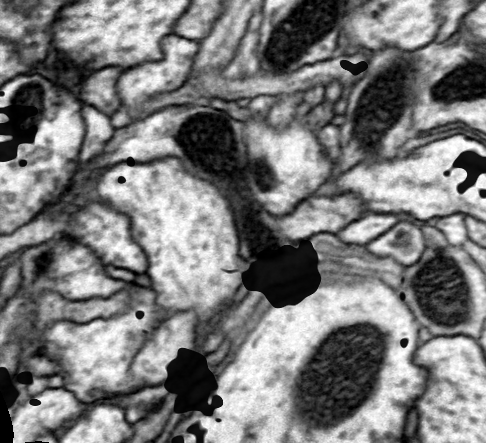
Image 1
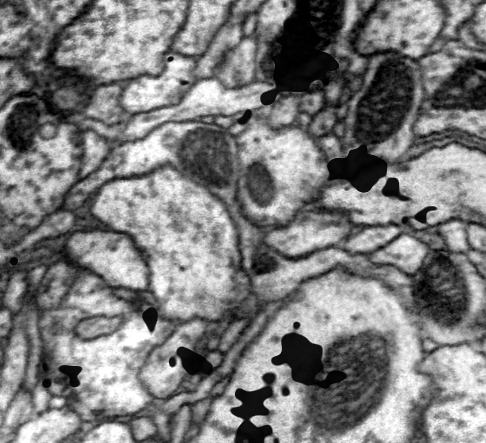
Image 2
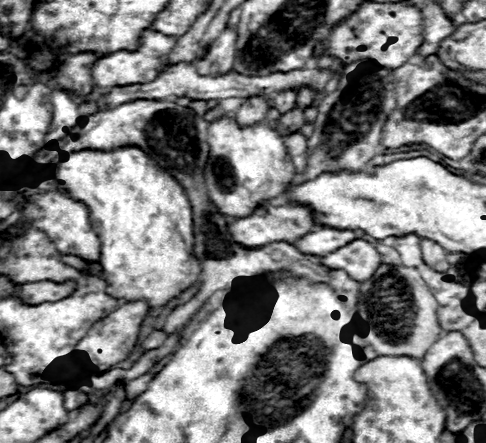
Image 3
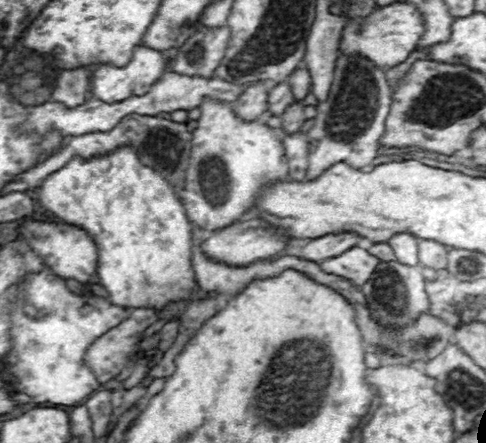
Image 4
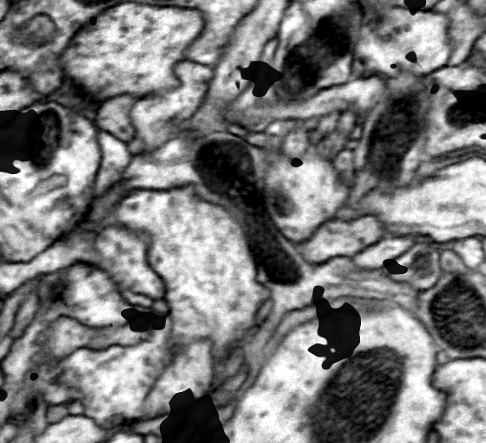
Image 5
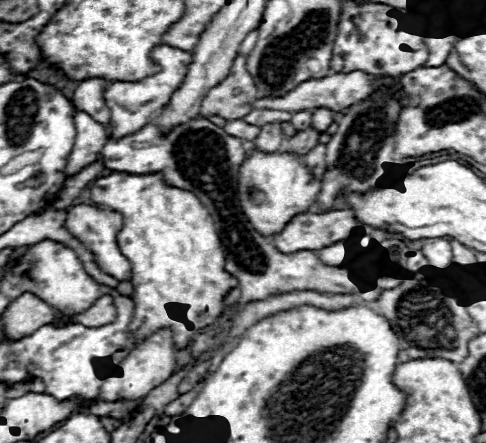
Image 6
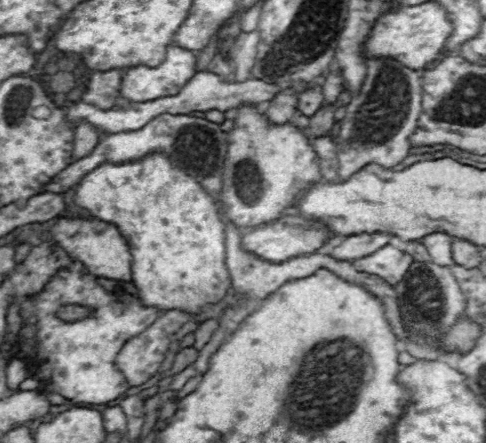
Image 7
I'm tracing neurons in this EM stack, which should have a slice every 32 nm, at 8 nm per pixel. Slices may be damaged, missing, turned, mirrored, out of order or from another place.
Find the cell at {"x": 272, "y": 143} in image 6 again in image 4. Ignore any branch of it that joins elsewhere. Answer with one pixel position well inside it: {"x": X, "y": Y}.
{"x": 254, "y": 103}

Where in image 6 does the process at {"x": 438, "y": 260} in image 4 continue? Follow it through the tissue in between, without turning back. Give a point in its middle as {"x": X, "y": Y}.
{"x": 463, "y": 256}

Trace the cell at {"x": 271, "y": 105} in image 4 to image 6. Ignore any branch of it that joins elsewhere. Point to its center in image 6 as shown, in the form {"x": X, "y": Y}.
{"x": 301, "y": 121}

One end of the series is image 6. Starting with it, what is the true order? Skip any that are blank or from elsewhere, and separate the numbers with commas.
6, 5, 1, 3, 2, 7, 4

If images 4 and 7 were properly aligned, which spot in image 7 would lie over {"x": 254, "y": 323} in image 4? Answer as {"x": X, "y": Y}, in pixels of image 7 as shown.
{"x": 288, "y": 321}

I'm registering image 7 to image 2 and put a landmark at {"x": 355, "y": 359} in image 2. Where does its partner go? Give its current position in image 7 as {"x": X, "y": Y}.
{"x": 330, "y": 365}

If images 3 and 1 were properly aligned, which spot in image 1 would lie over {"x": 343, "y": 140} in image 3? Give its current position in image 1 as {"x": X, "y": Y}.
{"x": 376, "y": 125}

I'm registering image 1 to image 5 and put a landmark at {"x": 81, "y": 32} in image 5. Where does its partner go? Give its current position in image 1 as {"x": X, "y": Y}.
{"x": 66, "y": 6}

